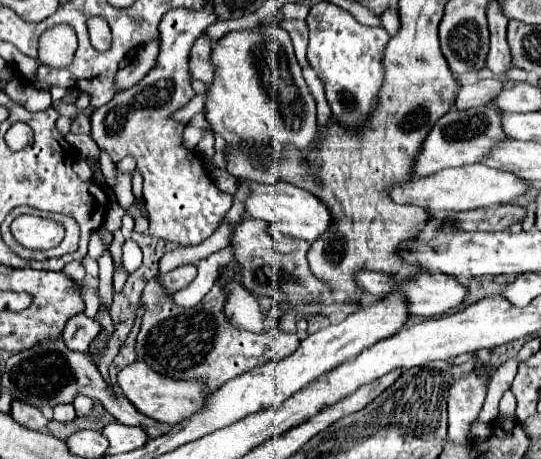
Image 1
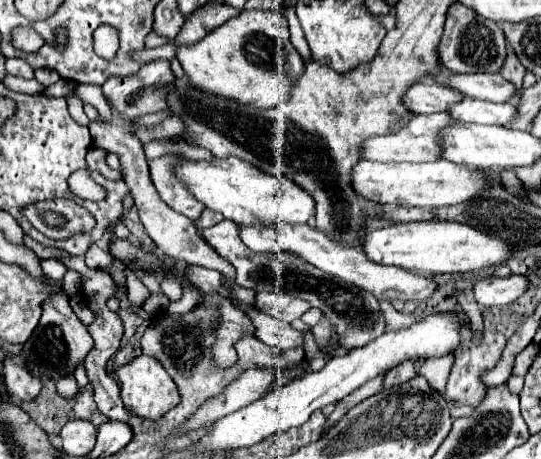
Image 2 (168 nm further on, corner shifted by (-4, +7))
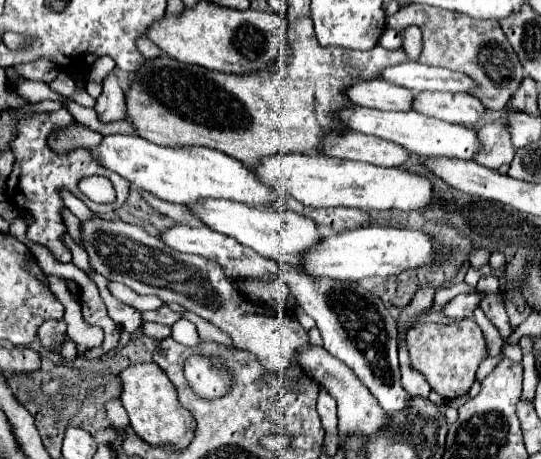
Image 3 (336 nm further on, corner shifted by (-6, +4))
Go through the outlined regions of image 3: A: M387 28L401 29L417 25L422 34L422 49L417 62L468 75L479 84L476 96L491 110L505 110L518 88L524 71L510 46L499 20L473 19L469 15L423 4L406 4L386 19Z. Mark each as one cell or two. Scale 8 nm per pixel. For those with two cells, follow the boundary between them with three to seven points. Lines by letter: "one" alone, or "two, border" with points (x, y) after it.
A: one

